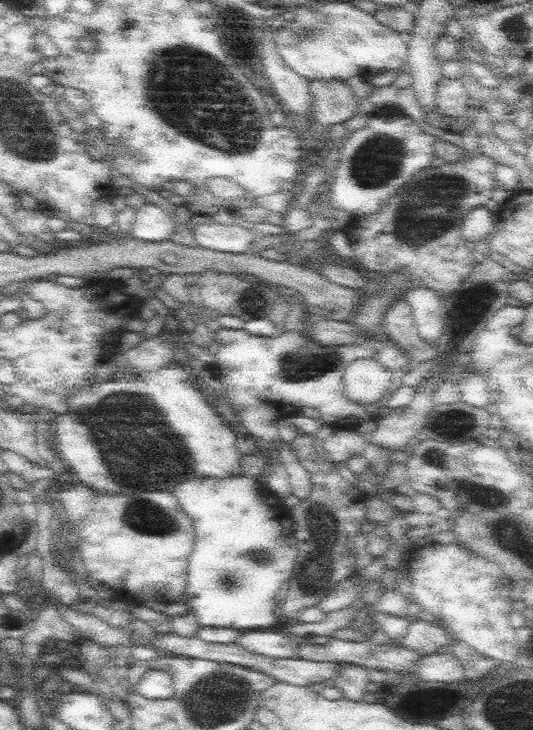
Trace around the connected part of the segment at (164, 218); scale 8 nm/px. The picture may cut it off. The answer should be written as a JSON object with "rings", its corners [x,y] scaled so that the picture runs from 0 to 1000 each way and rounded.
{"rings":[[[272,277],[255,288],[244,323],[281,333],[304,332],[323,326],[332,307],[315,289]]]}

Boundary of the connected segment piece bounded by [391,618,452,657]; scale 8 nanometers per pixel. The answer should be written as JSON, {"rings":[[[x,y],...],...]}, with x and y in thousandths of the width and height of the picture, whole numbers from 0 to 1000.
{"rings":[[[771,847],[771,855],[765,858],[764,868],[758,875],[739,875],[734,881],[769,888],[795,897],[809,897],[829,885],[844,884],[844,864],[837,859],[818,856],[797,849]]]}

